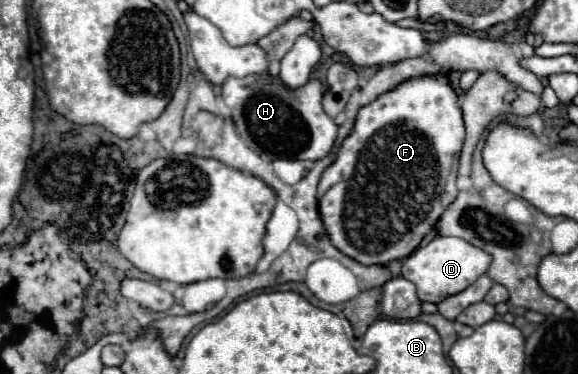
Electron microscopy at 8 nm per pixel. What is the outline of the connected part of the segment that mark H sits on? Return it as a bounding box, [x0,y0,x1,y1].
[221,71,337,161]

